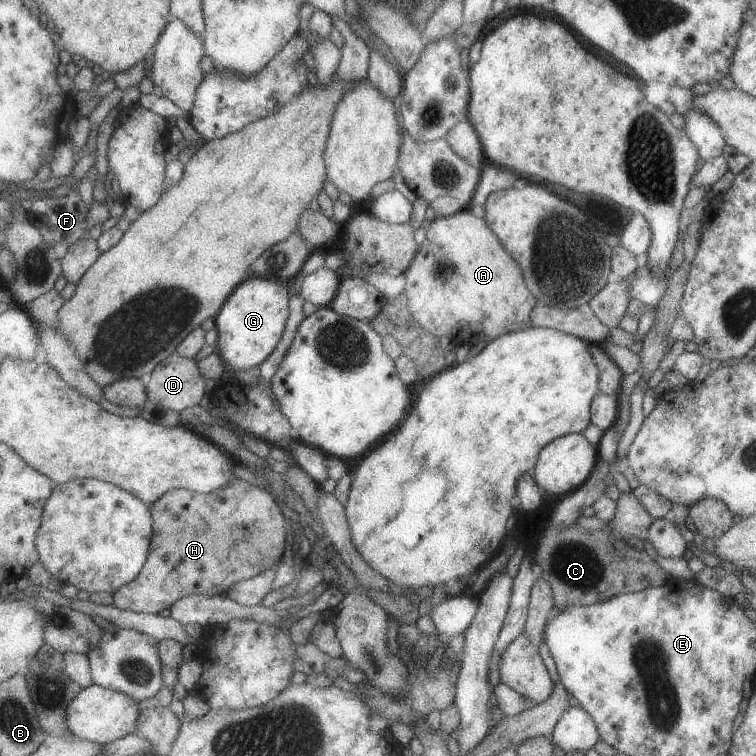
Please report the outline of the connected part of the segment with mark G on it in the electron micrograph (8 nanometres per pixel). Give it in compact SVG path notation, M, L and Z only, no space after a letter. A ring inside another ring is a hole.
M251 275L241 283L227 299L219 315L215 318L218 331L216 349L227 362L229 371L247 370L269 358L283 338L292 310L289 283Z

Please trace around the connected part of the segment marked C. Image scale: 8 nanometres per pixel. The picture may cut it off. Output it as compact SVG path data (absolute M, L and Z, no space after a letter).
M630 492L629 494L620 493L613 518L606 522L602 529L590 531L577 523L573 523L572 526L548 525L536 546L536 569L538 575L546 580L552 590L554 606L563 608L567 605L592 605L623 593L636 593L649 587L657 587L669 580L669 574L649 555L646 555L637 544L633 547L624 542L626 537L632 538L636 542L645 539L652 519L652 516Z

